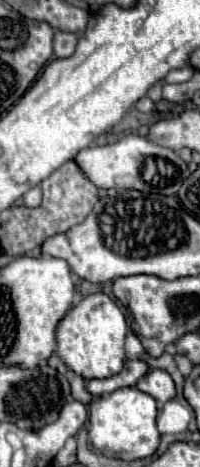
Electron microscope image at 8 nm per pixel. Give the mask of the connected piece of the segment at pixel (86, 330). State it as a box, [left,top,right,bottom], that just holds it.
[57,293,127,379]

